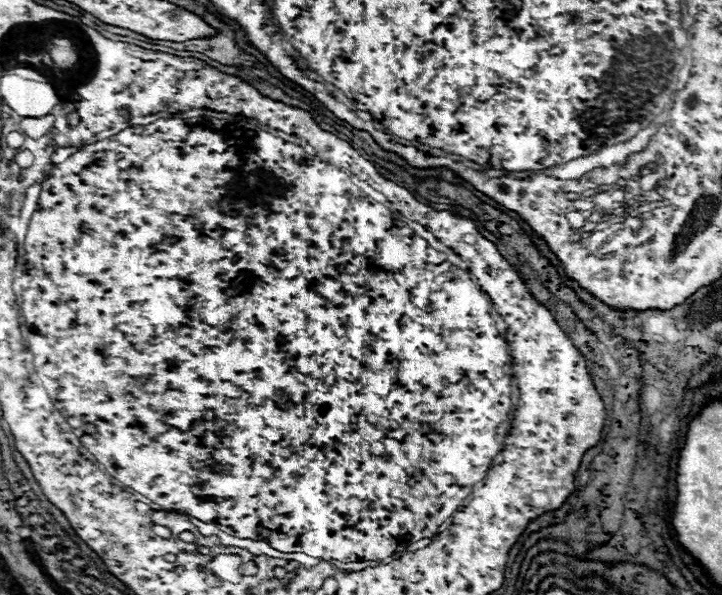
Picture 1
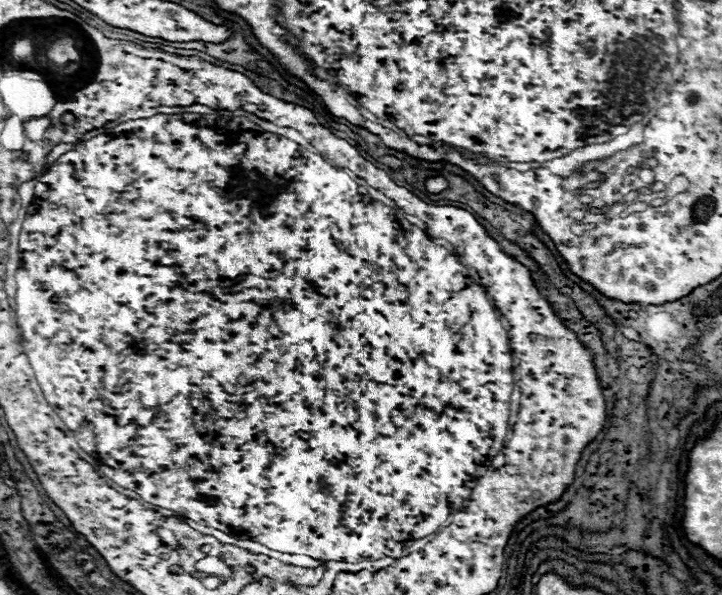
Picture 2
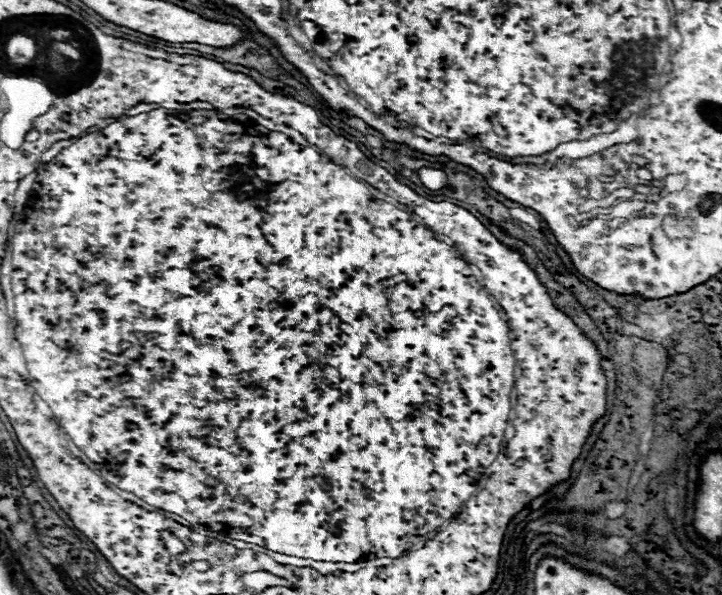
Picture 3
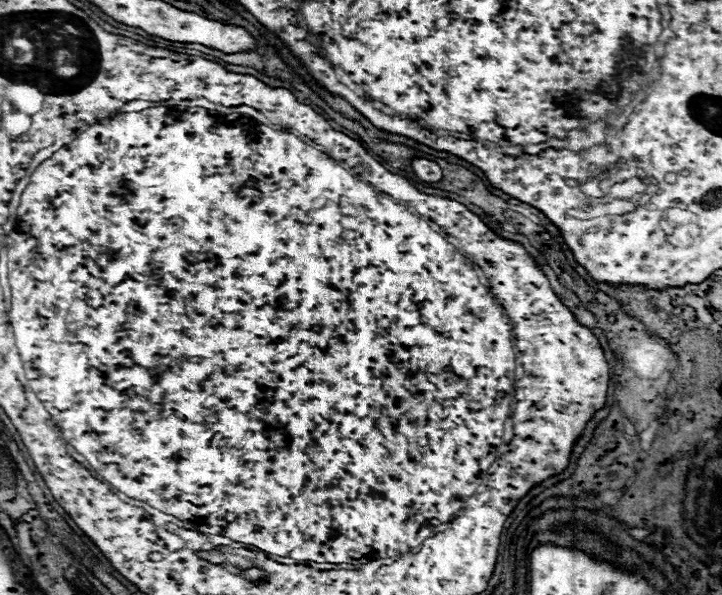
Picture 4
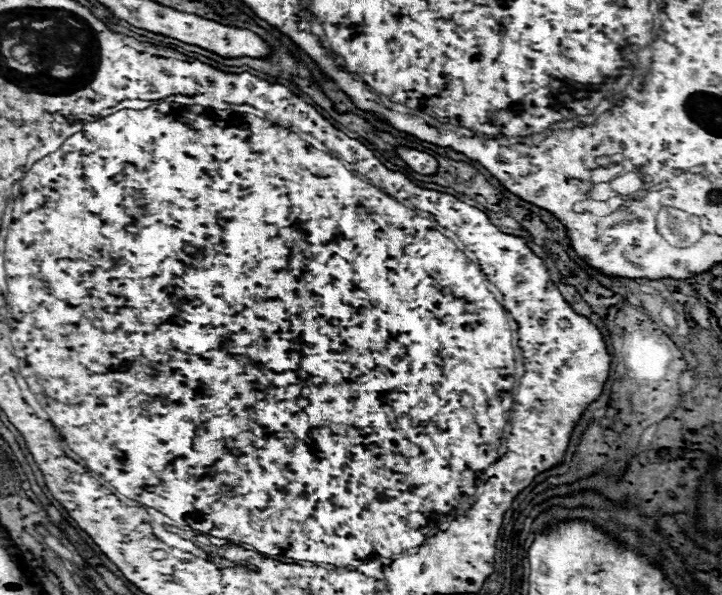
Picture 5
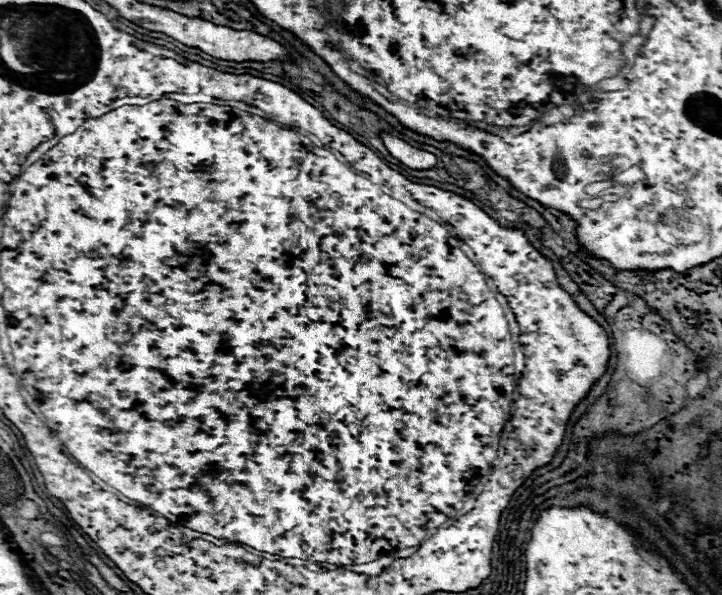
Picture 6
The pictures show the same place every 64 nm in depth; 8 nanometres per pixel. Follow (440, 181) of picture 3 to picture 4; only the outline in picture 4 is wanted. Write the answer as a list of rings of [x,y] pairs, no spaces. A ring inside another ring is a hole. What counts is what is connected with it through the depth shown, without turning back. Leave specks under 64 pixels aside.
[[[414,158],[412,160],[412,168],[416,174],[420,174],[420,178],[424,182],[438,182],[442,180],[442,170],[436,162],[428,160],[428,158]]]

